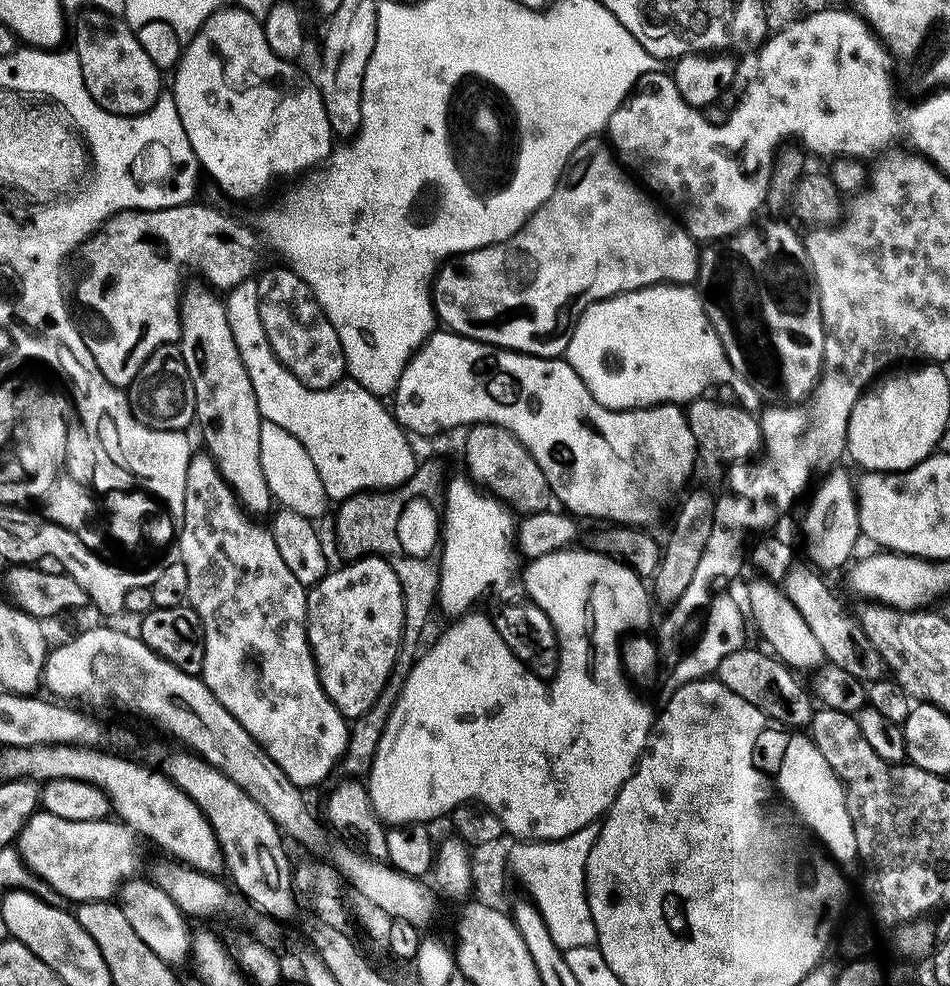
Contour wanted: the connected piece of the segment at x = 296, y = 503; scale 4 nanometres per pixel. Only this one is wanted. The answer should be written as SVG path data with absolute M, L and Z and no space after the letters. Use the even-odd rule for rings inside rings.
M261 419L260 457L273 501L277 505L280 504L281 509L302 514L307 520L313 522L319 521L319 516L330 507L330 501L322 486L318 466L314 466L310 454L306 454L306 446L302 446L302 442L294 438L294 434L282 430L282 426L274 426L274 422Z

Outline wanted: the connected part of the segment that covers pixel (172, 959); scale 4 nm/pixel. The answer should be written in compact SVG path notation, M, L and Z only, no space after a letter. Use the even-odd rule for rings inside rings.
M129 878L120 886L118 903L122 914L126 914L126 922L134 929L134 934L162 958L162 962L173 966L188 964L192 954L193 929L188 929L189 921L186 919L179 906L172 901L158 885L153 884L151 879Z

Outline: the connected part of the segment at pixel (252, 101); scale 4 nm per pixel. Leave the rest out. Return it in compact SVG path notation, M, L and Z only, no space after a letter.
M239 6L219 8L183 45L170 95L199 167L208 171L209 178L232 200L252 200L262 195L272 180L299 177L323 165L334 151L332 127L319 87L296 67L270 50L263 23Z

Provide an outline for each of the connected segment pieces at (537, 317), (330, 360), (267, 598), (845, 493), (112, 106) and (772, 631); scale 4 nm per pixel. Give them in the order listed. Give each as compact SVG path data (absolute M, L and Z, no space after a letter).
M603 139L581 142L554 194L509 240L465 252L436 273L434 307L439 323L447 331L493 344L495 348L511 348L528 356L560 358L568 351L576 321L599 300L651 288L654 284L691 285L700 275L701 249L697 241L679 219L669 215L634 180L632 185L631 179Z
M279 267L272 268L269 272L262 273L263 271L261 271L256 280L258 314L262 318L262 330L266 330L266 338L270 342L278 362L282 362L282 366L286 366L286 370L290 370L290 374L294 374L294 378L298 378L298 382L302 382L307 388L314 390L332 388L346 376L342 342L338 338L334 326L330 326L327 314L320 309L320 304L310 290L310 286L306 286L306 282L302 282L302 278L298 278L298 274L291 268Z
M197 451L190 458L188 469L186 470L186 492L184 494L184 525L180 531L180 559L179 563L186 566L186 575L190 578L188 587L187 603L198 614L198 618L204 624L204 671L202 679L204 685L234 714L234 718L243 726L247 732L258 741L264 753L273 760L290 778L290 782L301 790L309 790L315 784L320 784L334 769L339 765L341 756L344 755L348 745L348 733L350 731L349 721L330 702L330 698L322 690L320 679L316 673L316 663L312 657L312 650L308 647L308 592L305 585L290 574L290 569L286 562L282 562L282 554L278 554L278 546L274 546L274 538L267 527L255 524L249 513L245 511L239 500L236 498L232 487L222 478L218 466L208 455L207 451Z
M840 466L833 467L823 479L815 485L817 488L816 493L815 488L811 493L812 500L807 501L806 518L802 523L805 552L803 555L808 563L817 569L840 567L843 569L853 559L852 551L856 548L856 539L861 539L862 536L856 505L856 484L854 476L852 480L851 474L843 472Z
M84 10L78 17L74 51L78 54L82 82L86 82L90 98L94 98L102 110L114 115L136 116L149 112L162 95L162 69L150 62L134 29L121 17L102 11Z
M767 578L756 579L760 580L754 581L748 588L748 604L746 600L746 608L750 613L751 623L752 620L756 623L756 628L760 631L761 638L769 644L767 647L775 653L783 664L787 664L789 668L799 670L801 673L808 671L808 673L811 673L813 670L821 667L821 665L825 663L824 651L822 650L822 645L818 643L818 638L814 638L810 626L806 626L806 618L802 618L802 614L798 614L798 610L795 609L794 604L790 602L790 598L786 598L786 594L777 584L773 584L772 581Z

